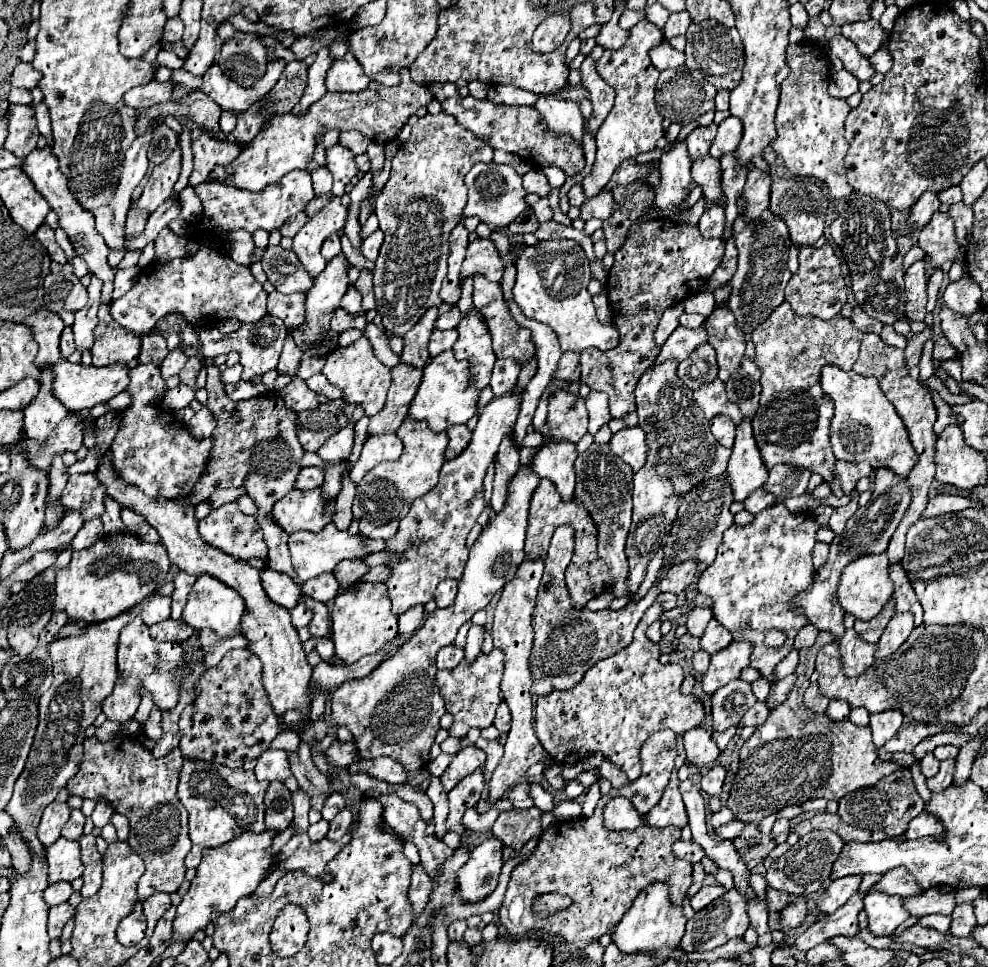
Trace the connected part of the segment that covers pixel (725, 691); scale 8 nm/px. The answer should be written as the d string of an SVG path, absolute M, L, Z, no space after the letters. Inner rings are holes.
M732 680L712 696L712 728L724 732L730 726L738 726L746 710L756 704L752 688L744 680Z

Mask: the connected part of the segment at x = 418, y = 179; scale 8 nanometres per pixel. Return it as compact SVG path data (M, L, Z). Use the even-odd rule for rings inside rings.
M440 112L438 116L426 114L412 126L412 136L406 140L392 158L390 178L376 198L376 216L380 220L380 230L384 232L384 242L374 264L374 296L378 314L382 316L384 328L396 336L404 336L424 312L432 306L440 306L440 286L446 276L448 260L448 236L452 228L462 220L462 208L466 204L466 172L478 162L492 162L492 146L476 138L470 130L462 128L454 116Z

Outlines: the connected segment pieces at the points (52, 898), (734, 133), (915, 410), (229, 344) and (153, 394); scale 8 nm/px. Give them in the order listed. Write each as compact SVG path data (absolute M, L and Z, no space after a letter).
M60 882L60 884L50 884L46 890L44 890L44 900L48 906L56 906L56 904L62 904L70 898L72 894L72 886L70 882Z
M728 116L720 126L718 134L710 146L710 156L712 158L722 158L728 152L736 150L736 144L740 144L740 134L742 134L742 124L736 116Z
M866 332L864 334L864 340L860 344L860 356L852 368L856 374L862 374L862 376L874 376L878 378L880 382L880 388L882 392L886 394L886 398L894 404L898 416L902 418L906 430L908 430L908 436L910 436L910 442L918 454L918 464L912 468L912 472L906 476L906 484L912 492L912 502L908 506L908 510L904 512L902 520L900 520L900 526L896 528L892 540L890 540L890 546L886 550L888 554L888 560L890 564L898 564L900 558L904 556L904 540L906 540L906 530L922 516L924 508L926 508L926 502L928 502L928 486L930 482L934 480L934 444L936 444L936 434L932 430L934 422L936 422L936 408L934 408L934 402L932 402L932 396L926 392L924 386L920 386L916 380L912 380L908 376L908 370L904 366L904 352L900 348L892 348L892 346L886 346L882 340L880 340L880 334L870 334Z
M266 314L262 320L252 322L252 324L242 324L236 332L230 332L230 334L220 334L218 328L204 328L204 330L200 330L200 342L202 342L200 352L206 358L212 358L212 356L228 354L228 352L236 350L240 354L240 364L244 366L242 378L250 380L252 376L262 376L264 372L274 370L278 366L284 334L286 334L284 322L280 318L274 318L274 316Z
M138 364L130 370L130 382L124 390L130 394L132 404L120 412L118 432L110 444L110 458L114 474L126 484L136 486L144 494L160 498L184 498L192 492L198 476L204 472L212 438L194 440L184 424L172 424L170 416L158 406L166 392L166 380L154 364Z

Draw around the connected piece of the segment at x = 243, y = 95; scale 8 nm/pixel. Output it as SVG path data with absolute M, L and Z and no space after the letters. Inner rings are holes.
M278 58L268 62L268 72L266 76L252 88L242 88L236 82L232 82L218 64L212 64L212 68L202 76L204 82L200 86L202 92L206 92L222 110L234 110L234 112L242 112L246 110L252 102L256 102L256 98L262 98L264 92L270 92L270 88L276 84L276 80L280 78L282 70L286 66L286 60Z

